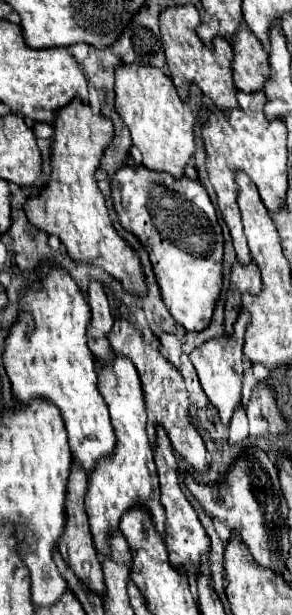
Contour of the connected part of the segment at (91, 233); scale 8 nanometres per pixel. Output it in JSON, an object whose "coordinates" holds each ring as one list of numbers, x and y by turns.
{"coordinates":[[74,98,62,110,58,110,54,118,54,138,50,148,50,180,36,194,30,196,24,204,24,212,28,220,48,234,60,236,62,244,70,258,92,264,114,276,124,290,132,294,144,294,146,282,138,254,116,234,102,192,96,186,96,170,100,166,100,158,104,148,110,144,114,136,112,120,94,114,88,104,80,98]]}

